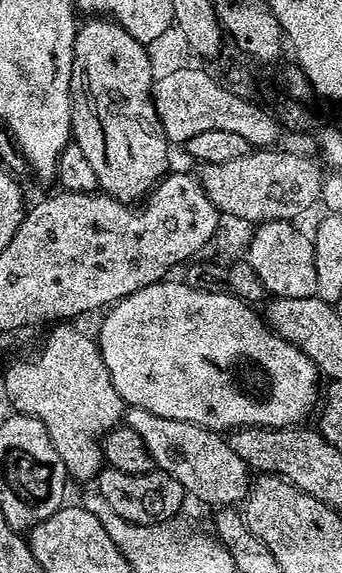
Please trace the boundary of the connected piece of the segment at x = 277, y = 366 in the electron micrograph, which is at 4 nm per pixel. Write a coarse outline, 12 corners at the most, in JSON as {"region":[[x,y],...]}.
{"region":[[185,281],[105,312],[123,404],[296,427],[320,372],[251,304]]}

